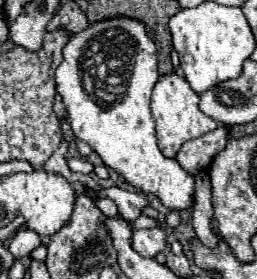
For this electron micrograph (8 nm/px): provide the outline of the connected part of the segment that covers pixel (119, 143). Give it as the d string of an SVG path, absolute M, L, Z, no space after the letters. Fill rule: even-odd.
M112 17L96 21L68 39L68 43L64 45L64 61L56 69L56 91L64 99L74 135L80 141L86 141L102 157L104 165L116 169L130 185L140 187L146 193L154 193L168 209L178 211L192 207L194 177L184 171L174 159L166 159L156 145L150 95L158 77L156 45L148 37L146 25L130 17Z

